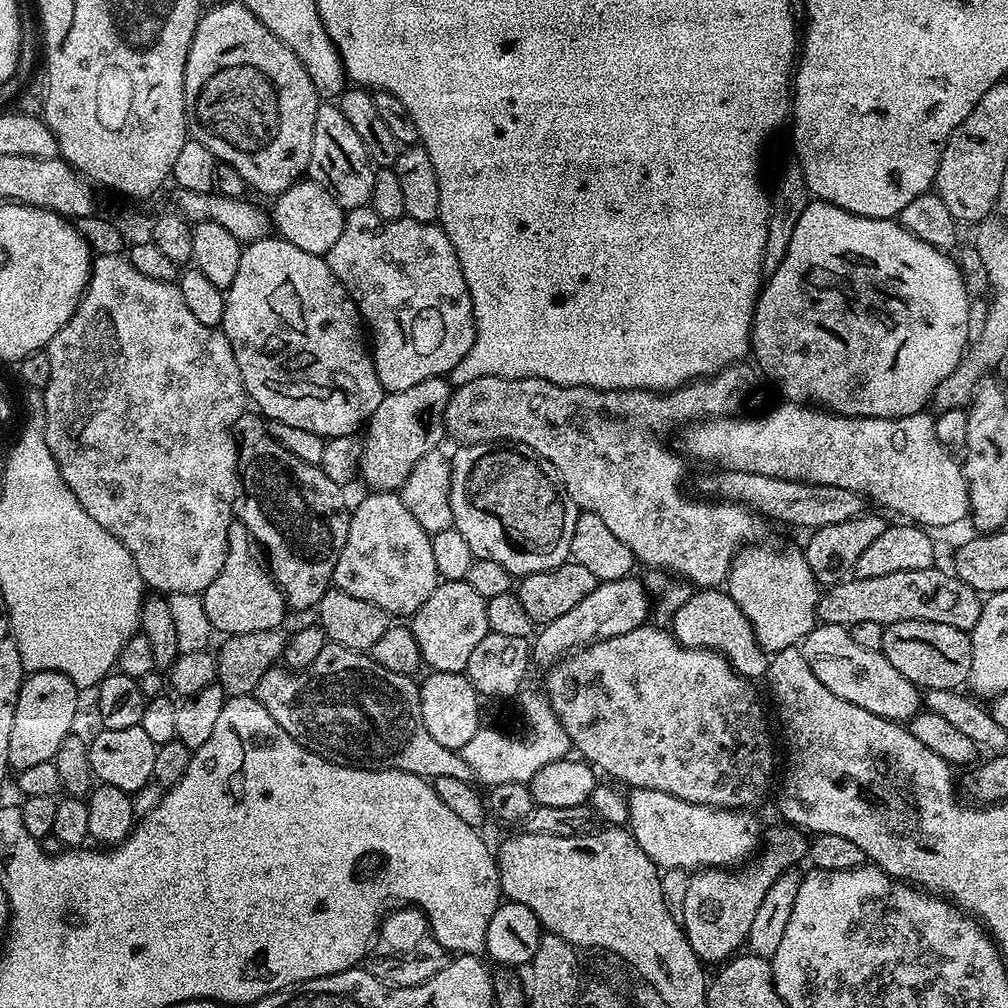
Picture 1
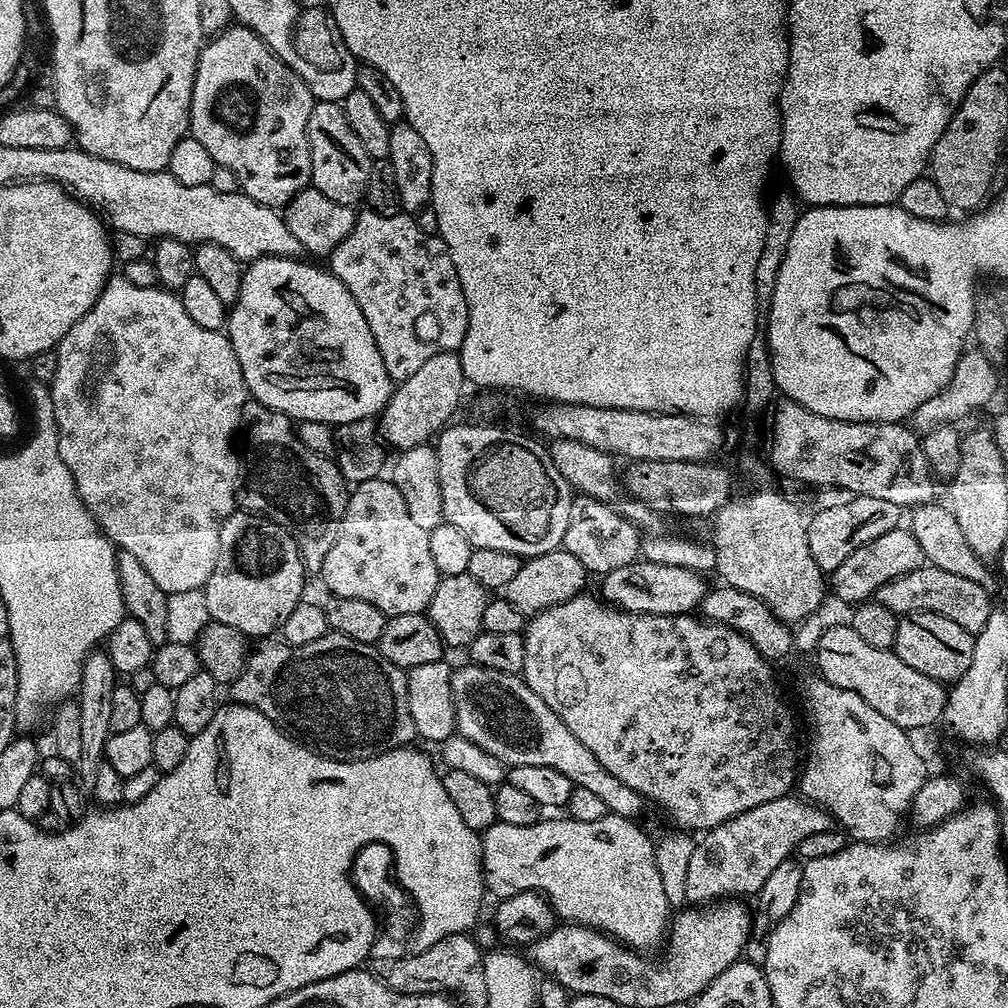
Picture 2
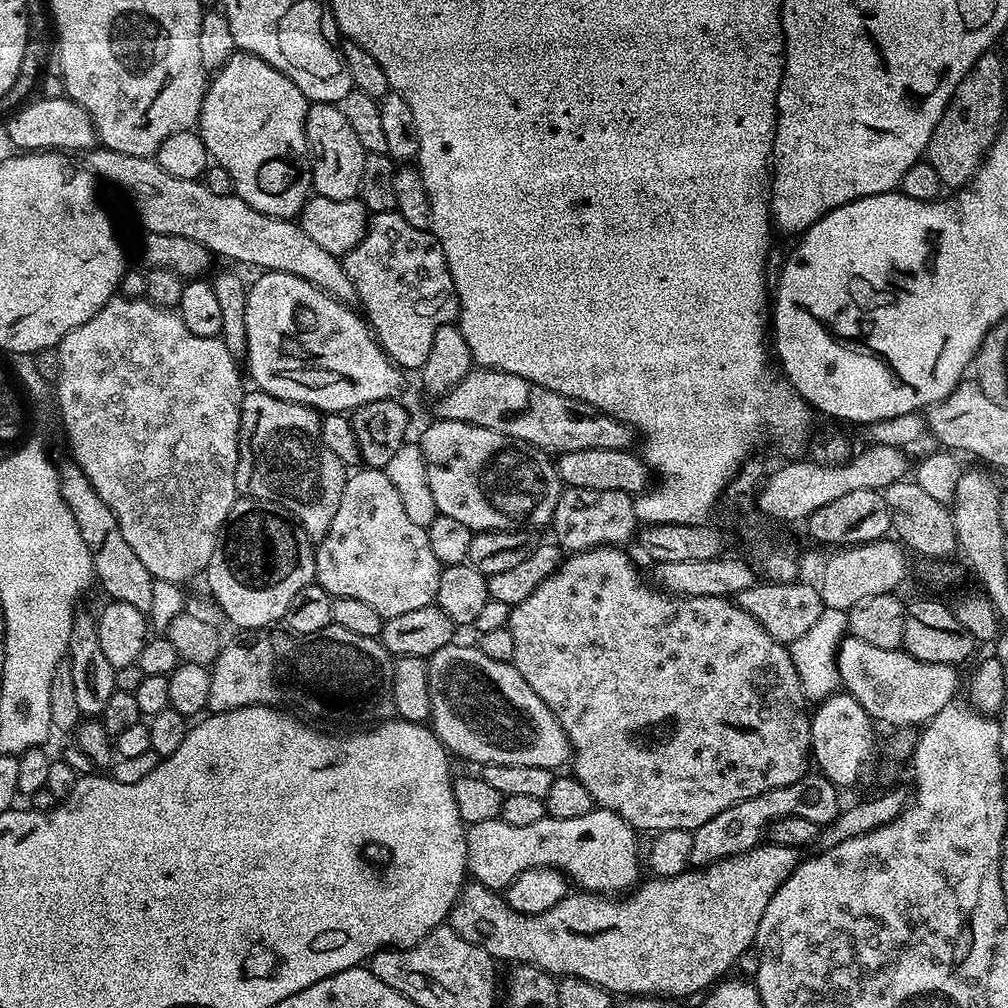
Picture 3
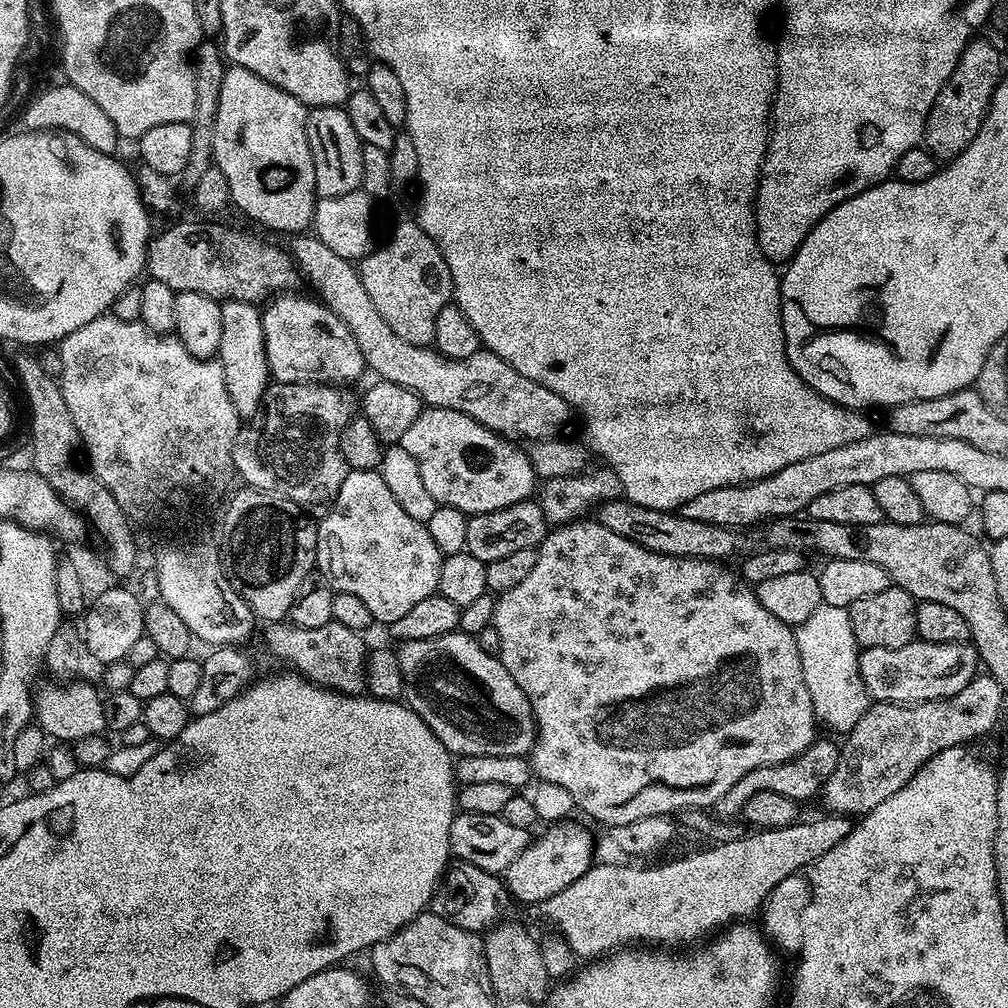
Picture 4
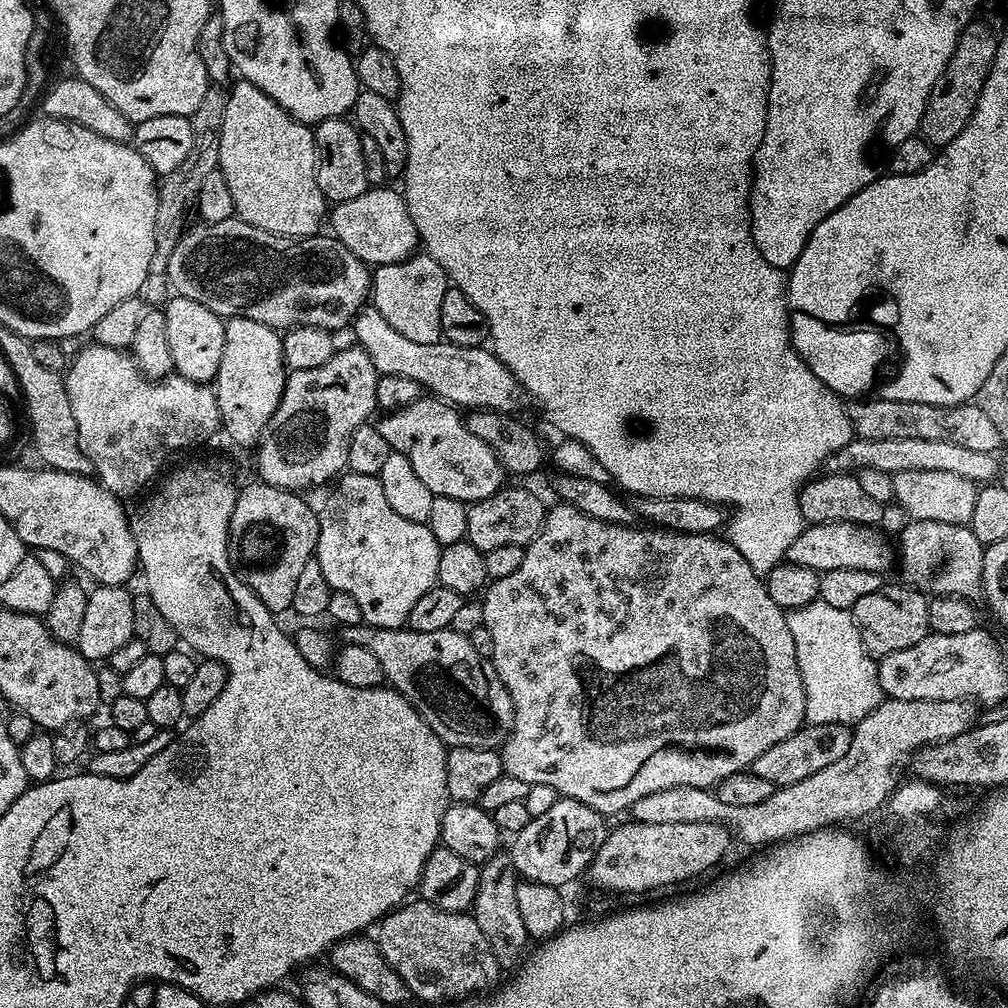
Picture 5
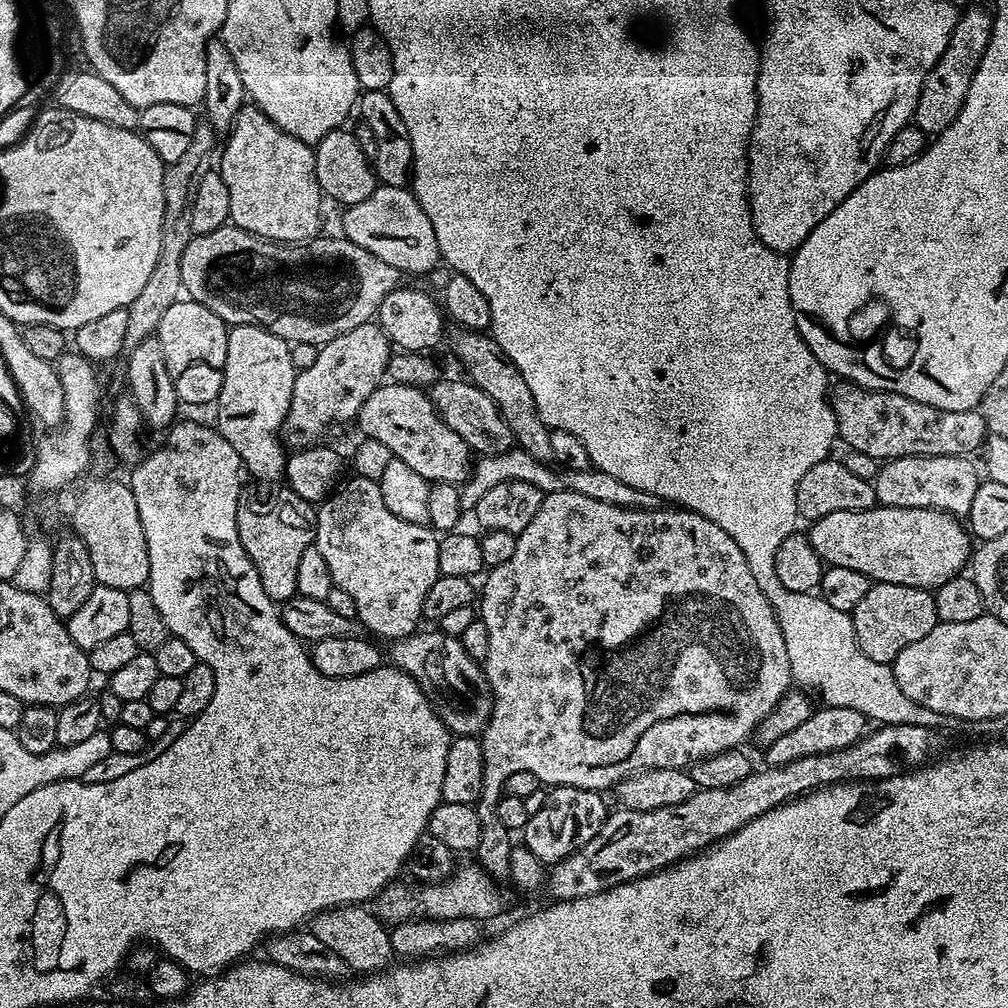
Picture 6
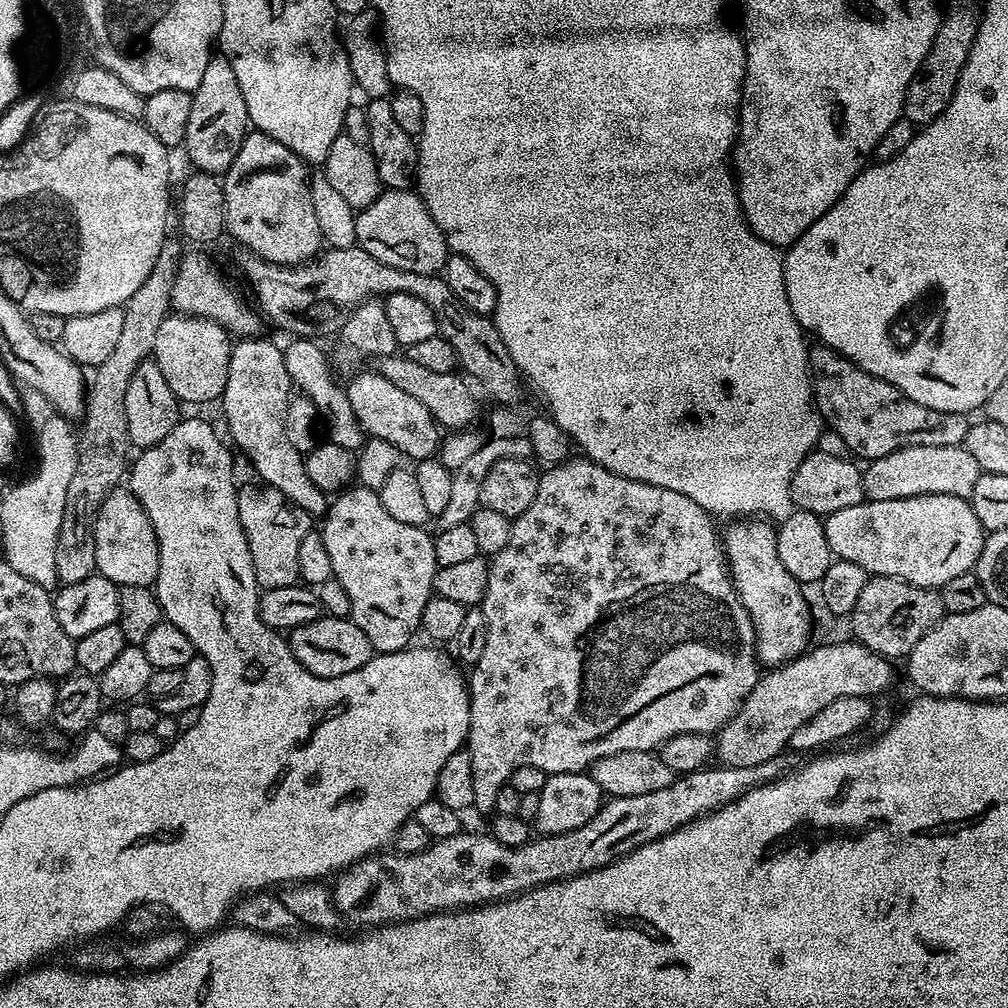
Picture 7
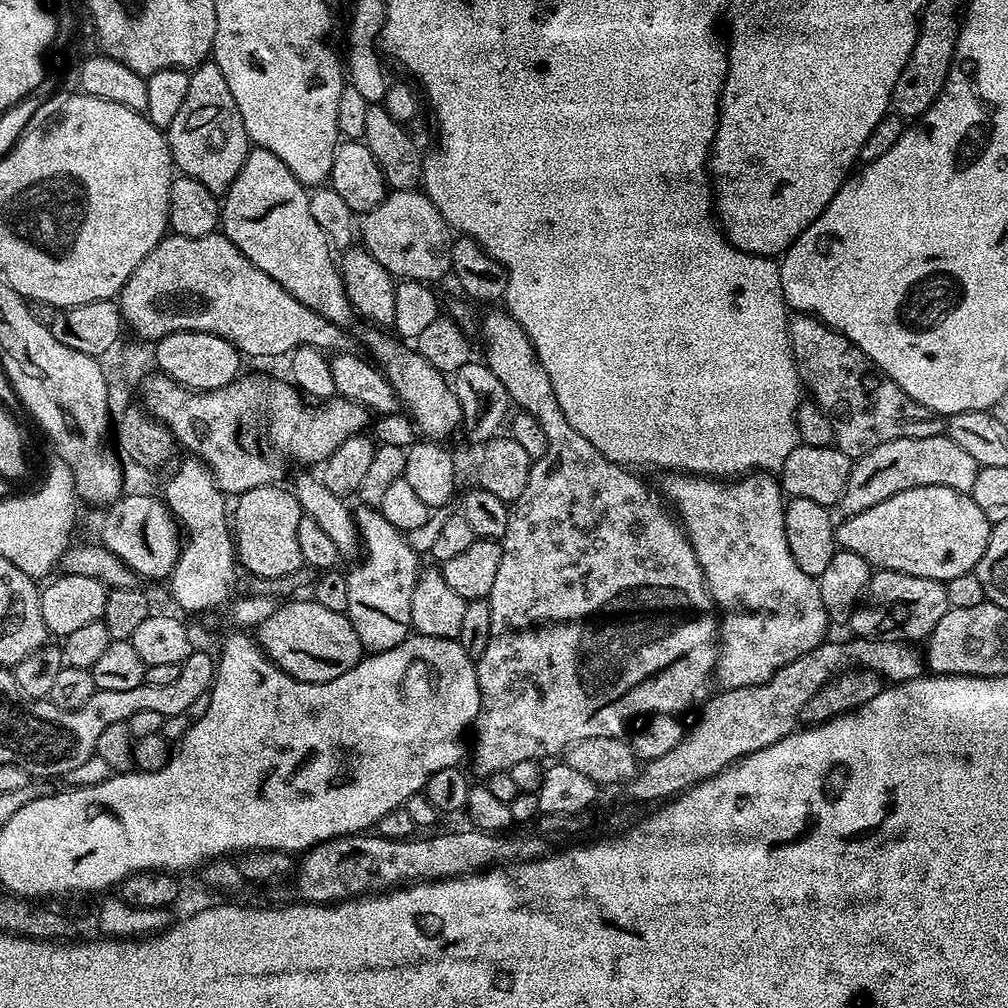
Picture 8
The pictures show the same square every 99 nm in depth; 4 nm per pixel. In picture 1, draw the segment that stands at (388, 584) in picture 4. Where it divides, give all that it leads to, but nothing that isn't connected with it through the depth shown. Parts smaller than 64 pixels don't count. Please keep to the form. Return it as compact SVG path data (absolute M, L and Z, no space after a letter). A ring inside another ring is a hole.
M396 492L367 493L360 505L351 509L346 530L346 546L338 554L332 583L346 590L353 598L363 598L382 606L392 618L410 618L434 594L438 583L434 554L430 551L432 537L422 530L414 514L406 510Z

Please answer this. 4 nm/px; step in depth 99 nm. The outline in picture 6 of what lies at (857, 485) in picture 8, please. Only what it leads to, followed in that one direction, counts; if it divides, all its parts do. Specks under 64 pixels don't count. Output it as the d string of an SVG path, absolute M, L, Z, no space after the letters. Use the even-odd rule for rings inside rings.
M903 456L883 461L874 481L876 503L885 508L929 508L967 517L982 479L972 462L967 456Z

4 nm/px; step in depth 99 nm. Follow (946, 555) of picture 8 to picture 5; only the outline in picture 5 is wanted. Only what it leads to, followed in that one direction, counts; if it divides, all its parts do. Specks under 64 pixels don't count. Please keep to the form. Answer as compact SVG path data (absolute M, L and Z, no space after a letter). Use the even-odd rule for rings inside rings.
M830 522L829 524L810 524L804 533L794 538L786 557L787 563L801 564L817 574L830 570L870 570L871 572L887 573L888 567L894 564L894 548L875 527L867 524L851 524L850 522Z

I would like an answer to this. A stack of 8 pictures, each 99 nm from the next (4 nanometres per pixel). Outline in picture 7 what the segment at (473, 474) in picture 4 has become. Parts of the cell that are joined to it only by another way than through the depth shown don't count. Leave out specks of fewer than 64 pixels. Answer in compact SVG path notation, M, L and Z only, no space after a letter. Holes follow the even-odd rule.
M375 370L360 372L346 384L346 391L350 406L354 406L354 414L369 437L377 436L390 442L390 446L400 451L401 457L408 459L409 456L412 462L431 460L437 455L442 432L436 419L422 402L418 402L418 398L410 398L410 394L394 386L390 378Z

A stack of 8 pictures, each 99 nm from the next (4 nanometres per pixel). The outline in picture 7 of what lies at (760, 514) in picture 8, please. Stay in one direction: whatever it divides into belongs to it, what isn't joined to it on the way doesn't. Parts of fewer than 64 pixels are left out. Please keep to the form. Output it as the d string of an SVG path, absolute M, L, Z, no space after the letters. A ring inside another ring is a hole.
M744 518L729 524L732 525L726 530L723 529L722 532L724 554L728 557L732 584L740 595L742 606L746 606L756 631L756 658L764 666L787 664L789 660L806 651L810 644L808 639L812 636L812 612L808 609L807 598L804 597L805 589L782 564L776 545L776 528L771 523L760 518Z

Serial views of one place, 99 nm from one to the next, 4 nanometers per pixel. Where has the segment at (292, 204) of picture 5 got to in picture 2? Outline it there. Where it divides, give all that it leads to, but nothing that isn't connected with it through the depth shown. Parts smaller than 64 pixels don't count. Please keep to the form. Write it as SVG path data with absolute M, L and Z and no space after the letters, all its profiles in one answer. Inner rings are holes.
M229 26L201 47L194 74L192 105L188 111L190 135L210 150L219 167L234 170L244 195L280 210L292 201L294 194L312 183L308 123L313 103L314 97L306 82L302 82L302 78L298 78L298 74L294 74L294 70L290 70L290 66L286 66L254 30Z

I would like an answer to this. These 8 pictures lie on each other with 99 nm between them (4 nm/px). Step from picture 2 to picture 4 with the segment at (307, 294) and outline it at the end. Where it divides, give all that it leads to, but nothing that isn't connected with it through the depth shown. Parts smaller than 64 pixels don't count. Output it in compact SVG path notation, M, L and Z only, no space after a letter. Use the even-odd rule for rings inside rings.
M280 294L269 299L263 305L260 322L264 335L264 353L268 363L269 377L277 384L327 384L343 385L343 380L356 380L366 365L362 358L362 350L358 350L358 342L354 342L354 334L346 330L346 322L335 316L319 299L308 296L292 296L296 294Z

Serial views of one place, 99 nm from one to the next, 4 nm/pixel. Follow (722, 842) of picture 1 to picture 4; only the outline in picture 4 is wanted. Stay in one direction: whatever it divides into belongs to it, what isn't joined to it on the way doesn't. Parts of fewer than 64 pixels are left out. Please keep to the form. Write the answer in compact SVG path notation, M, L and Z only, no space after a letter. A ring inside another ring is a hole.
M457 630L422 642L405 640L399 645L398 659L404 688L412 691L406 696L408 707L422 717L449 752L457 757L474 754L527 757L531 753L536 742L536 719L528 695L510 678L510 670L506 670L499 655L486 654L475 638Z

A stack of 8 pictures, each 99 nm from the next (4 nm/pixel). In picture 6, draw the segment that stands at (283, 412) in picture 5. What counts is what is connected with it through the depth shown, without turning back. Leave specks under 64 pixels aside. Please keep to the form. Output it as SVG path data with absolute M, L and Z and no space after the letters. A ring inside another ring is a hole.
M376 322L363 324L346 334L338 334L338 338L319 345L314 362L299 369L296 374L290 410L282 429L287 447L299 450L319 445L335 424L355 421L362 410L362 402L366 402L366 398L370 398L370 394L385 379L393 351L388 335Z

